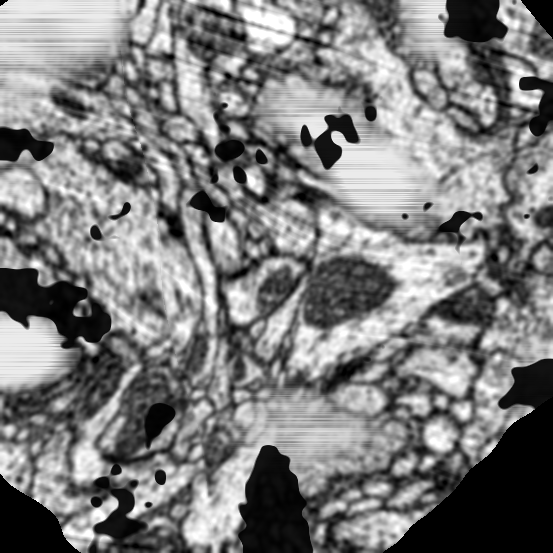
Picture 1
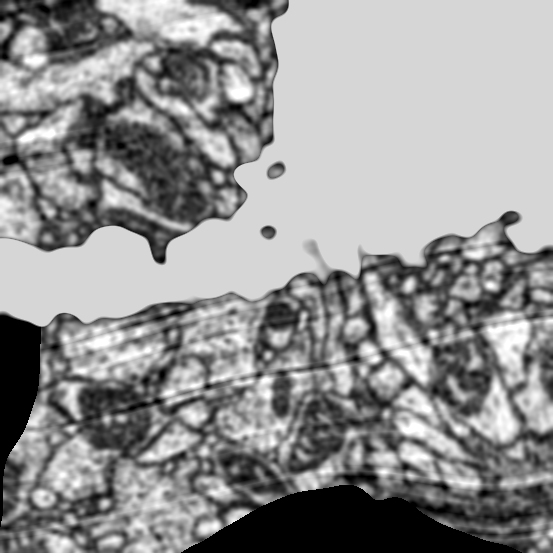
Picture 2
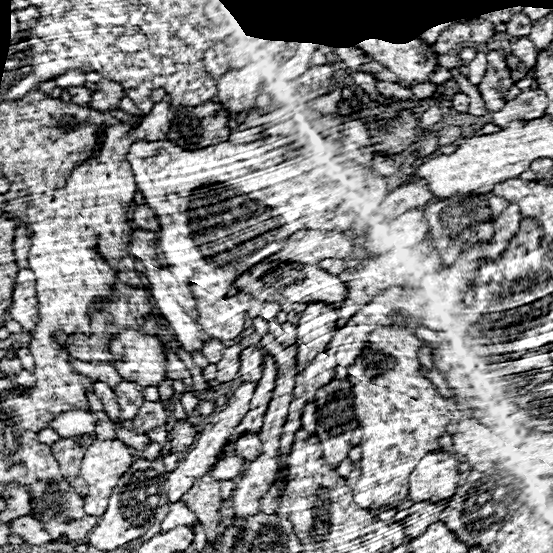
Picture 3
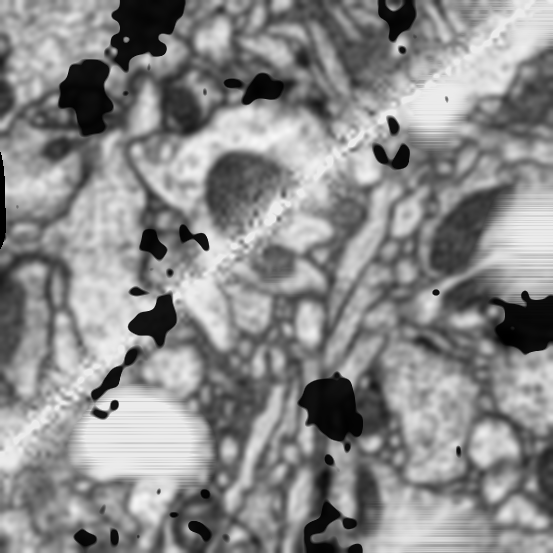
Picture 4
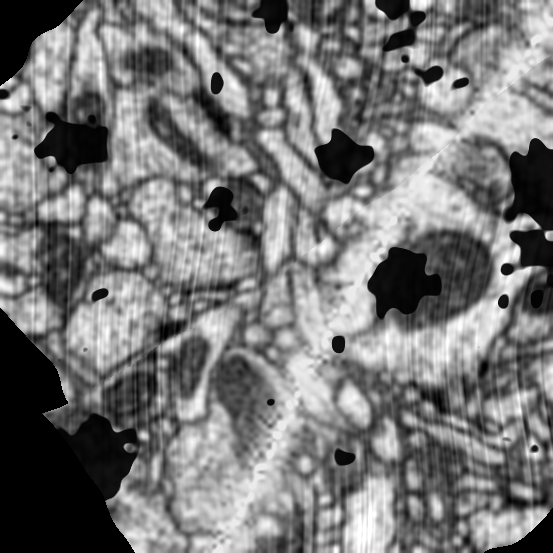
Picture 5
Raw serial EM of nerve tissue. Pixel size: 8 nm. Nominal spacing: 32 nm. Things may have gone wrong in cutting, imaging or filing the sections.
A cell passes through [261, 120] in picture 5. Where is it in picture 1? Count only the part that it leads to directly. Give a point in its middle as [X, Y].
[179, 128]

